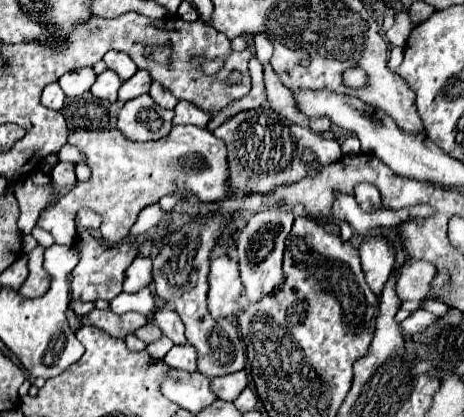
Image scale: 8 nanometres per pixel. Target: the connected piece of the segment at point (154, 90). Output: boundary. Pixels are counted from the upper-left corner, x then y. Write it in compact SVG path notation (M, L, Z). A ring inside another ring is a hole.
M152 82L152 88L150 88L150 96L154 98L154 102L160 106L160 108L166 108L166 110L174 110L174 106L178 104L178 98L168 92L162 84L158 82Z

